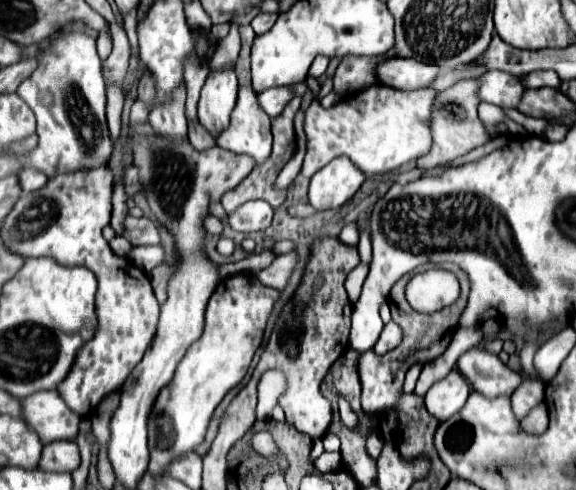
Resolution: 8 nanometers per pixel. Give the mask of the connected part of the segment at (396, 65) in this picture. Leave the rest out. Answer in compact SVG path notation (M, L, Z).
M388 58L376 66L380 84L396 90L426 88L438 74L438 66L424 64L414 58Z

